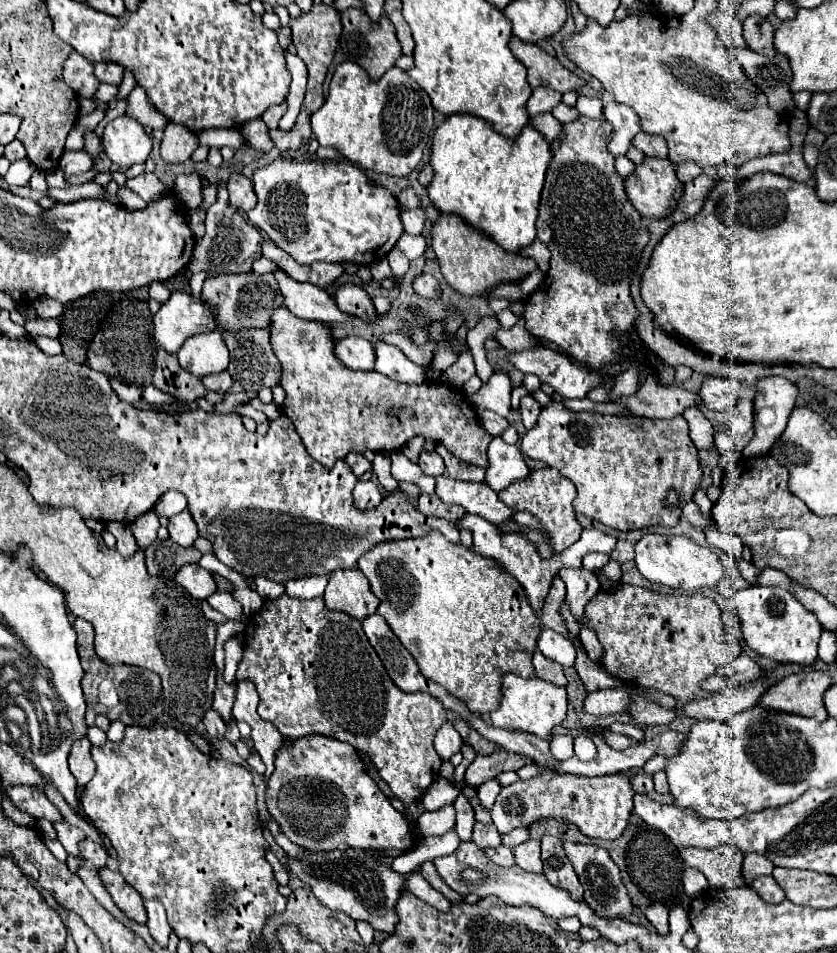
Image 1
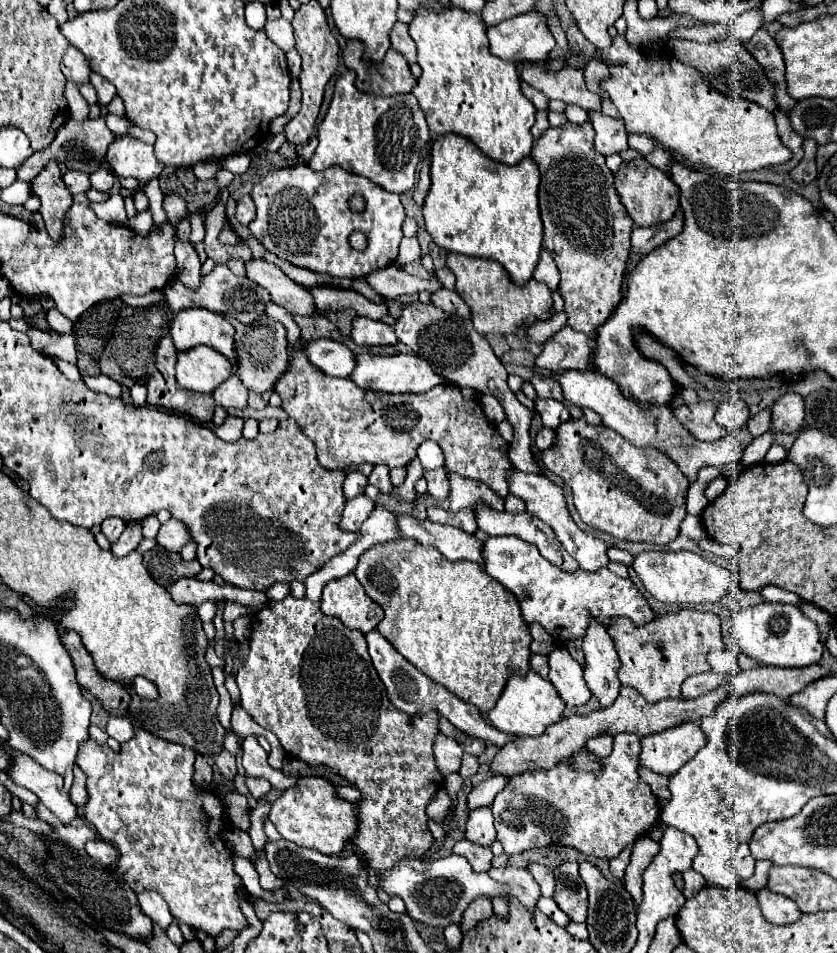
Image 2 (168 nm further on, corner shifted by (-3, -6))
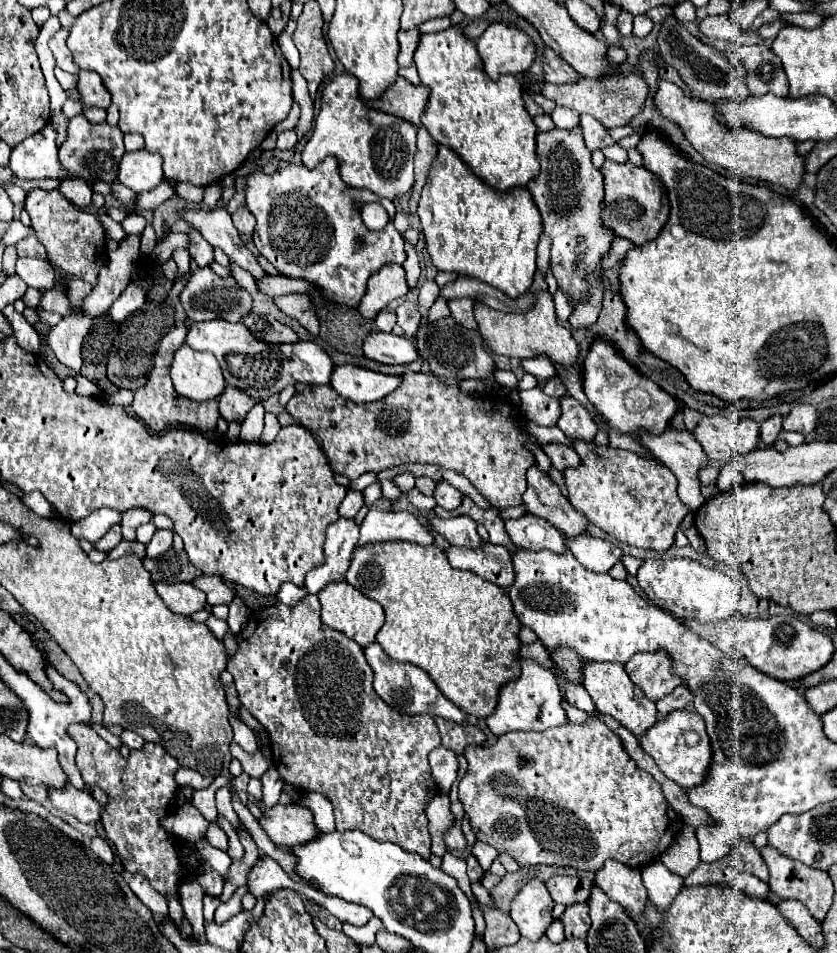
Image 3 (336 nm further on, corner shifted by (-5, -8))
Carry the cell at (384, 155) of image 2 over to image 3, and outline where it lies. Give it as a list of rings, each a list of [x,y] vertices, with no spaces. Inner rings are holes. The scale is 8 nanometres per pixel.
[[[340,74],[336,76],[326,88],[322,96],[322,106],[314,122],[314,130],[306,146],[302,148],[302,164],[308,168],[314,168],[320,164],[326,156],[336,156],[340,162],[340,176],[348,186],[354,188],[368,188],[378,196],[398,200],[402,198],[414,184],[414,154],[416,154],[416,134],[418,126],[412,126],[412,122],[406,122],[404,118],[396,118],[394,114],[376,112],[372,108],[366,108],[360,92],[356,76],[352,74]]]

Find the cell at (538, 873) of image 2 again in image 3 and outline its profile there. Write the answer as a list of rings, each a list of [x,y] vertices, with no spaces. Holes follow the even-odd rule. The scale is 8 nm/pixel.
[[[552,876],[546,882],[546,888],[556,904],[574,904],[584,902],[590,896],[592,880],[576,878],[576,876]]]

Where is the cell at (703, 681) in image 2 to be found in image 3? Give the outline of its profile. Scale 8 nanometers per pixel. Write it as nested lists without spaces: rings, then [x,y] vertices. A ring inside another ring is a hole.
[[[678,686],[672,694],[664,696],[660,702],[656,702],[656,708],[662,716],[674,712],[674,710],[684,710],[688,704],[692,702],[692,690],[688,690],[688,686]]]

